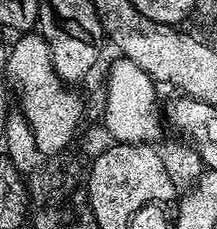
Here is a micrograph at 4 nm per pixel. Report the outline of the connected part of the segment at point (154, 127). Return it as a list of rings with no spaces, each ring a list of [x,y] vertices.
[[[116,58],[108,72],[108,85],[102,88],[104,102],[104,128],[113,141],[121,144],[156,142],[162,128],[162,104],[156,101],[157,85],[134,62]]]

